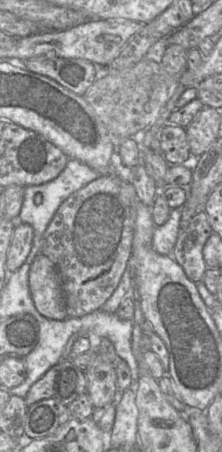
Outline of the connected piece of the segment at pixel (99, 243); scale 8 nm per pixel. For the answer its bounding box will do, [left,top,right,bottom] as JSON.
[40,174,139,317]

